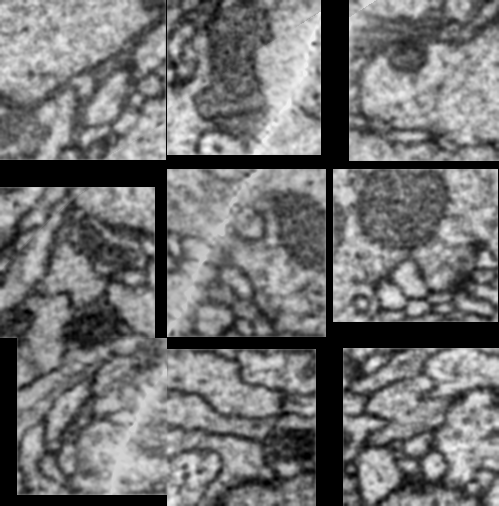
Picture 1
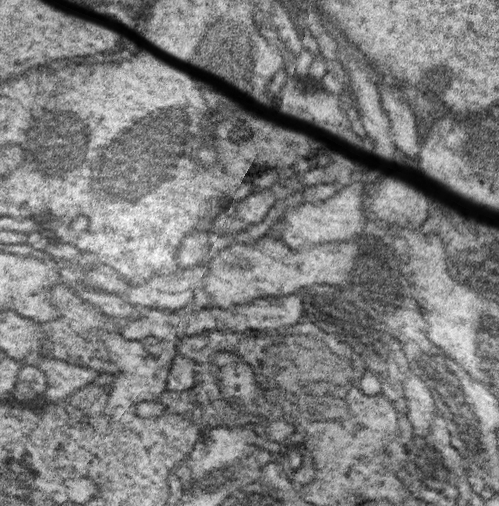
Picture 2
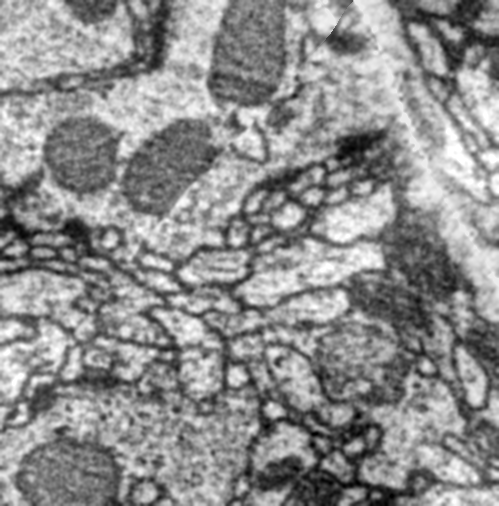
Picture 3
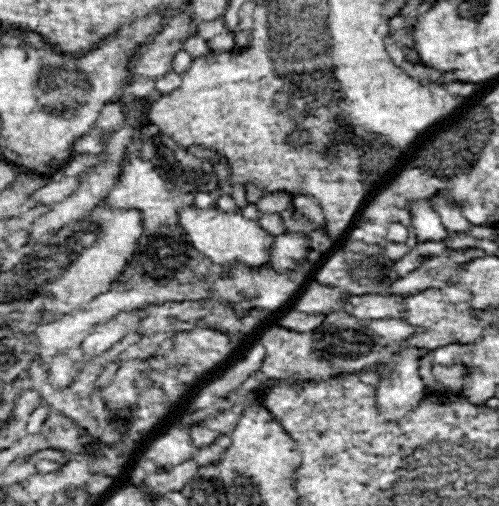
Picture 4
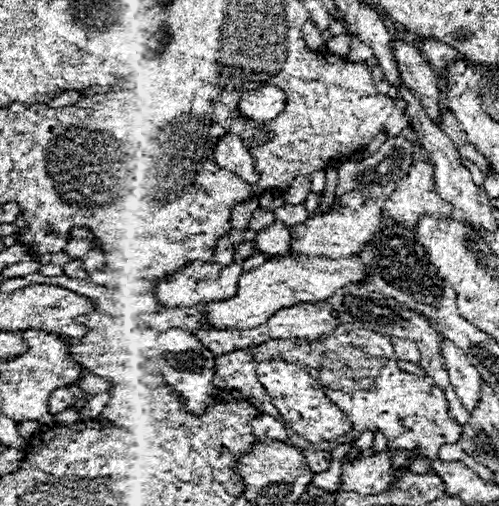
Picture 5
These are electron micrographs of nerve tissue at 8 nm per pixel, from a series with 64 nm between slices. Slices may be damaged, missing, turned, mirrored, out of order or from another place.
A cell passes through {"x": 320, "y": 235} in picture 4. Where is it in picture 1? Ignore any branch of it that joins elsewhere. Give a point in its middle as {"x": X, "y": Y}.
{"x": 243, "y": 309}

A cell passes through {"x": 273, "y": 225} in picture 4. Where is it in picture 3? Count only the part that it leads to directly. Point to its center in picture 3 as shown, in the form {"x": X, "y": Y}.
{"x": 311, "y": 199}

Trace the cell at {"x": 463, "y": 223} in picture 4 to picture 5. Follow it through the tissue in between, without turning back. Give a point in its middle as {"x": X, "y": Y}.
{"x": 82, "y": 240}

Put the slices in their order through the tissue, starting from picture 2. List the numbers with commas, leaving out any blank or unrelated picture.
2, 3, 5, 1, 4

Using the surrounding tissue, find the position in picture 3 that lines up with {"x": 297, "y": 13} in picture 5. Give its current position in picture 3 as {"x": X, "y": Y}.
{"x": 298, "y": 26}

